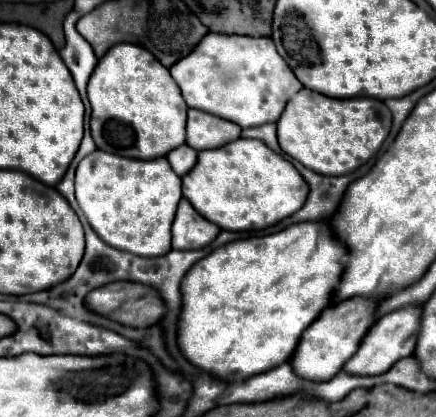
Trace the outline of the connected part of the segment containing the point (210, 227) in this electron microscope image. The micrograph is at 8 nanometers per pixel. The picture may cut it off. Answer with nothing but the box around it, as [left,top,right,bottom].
[172,198,220,250]

